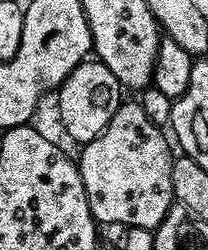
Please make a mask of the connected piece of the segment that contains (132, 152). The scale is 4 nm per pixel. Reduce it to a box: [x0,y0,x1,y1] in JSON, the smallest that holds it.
[78,101,174,232]

